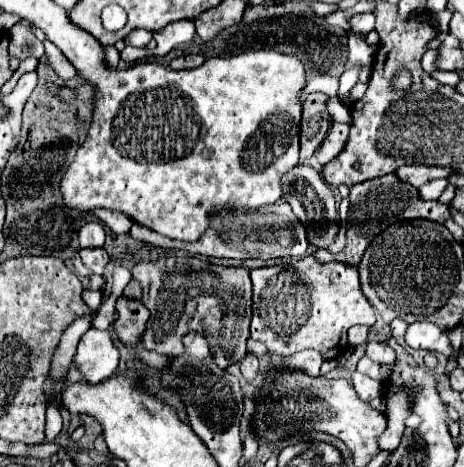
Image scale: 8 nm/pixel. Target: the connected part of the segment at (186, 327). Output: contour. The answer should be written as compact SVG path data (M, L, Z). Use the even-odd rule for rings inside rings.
M164 256L136 262L132 266L132 276L142 284L142 304L150 310L150 320L142 338L144 348L174 356L184 352L184 334L202 332L208 334L220 368L238 364L244 358L252 318L252 282L246 268L216 266L196 256Z

